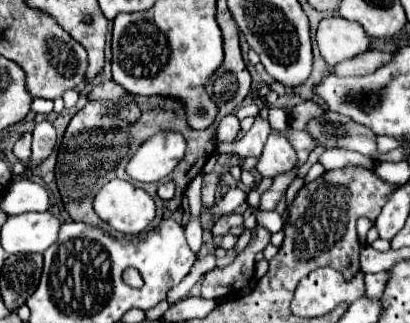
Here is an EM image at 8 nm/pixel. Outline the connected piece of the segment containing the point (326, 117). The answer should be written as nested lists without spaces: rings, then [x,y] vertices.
[[[324,111],[318,119],[310,119],[306,133],[316,141],[316,147],[310,153],[310,157],[316,157],[316,161],[324,149],[332,147],[356,151],[366,157],[374,157],[378,153],[376,133],[370,127],[354,123],[350,117],[336,111]]]

